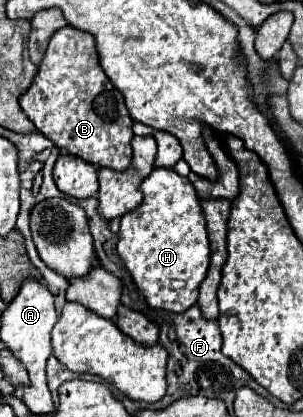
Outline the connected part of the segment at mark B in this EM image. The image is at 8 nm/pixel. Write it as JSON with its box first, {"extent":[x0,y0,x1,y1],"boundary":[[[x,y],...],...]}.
{"extent":[20,25,134,171],"boundary":[[[70,25],[54,33],[42,65],[38,67],[38,75],[34,77],[32,87],[22,95],[20,105],[36,129],[58,149],[96,167],[124,171],[132,165],[130,141],[134,137],[134,121],[130,119],[122,93],[110,83],[100,67],[96,41],[90,33]]]}

